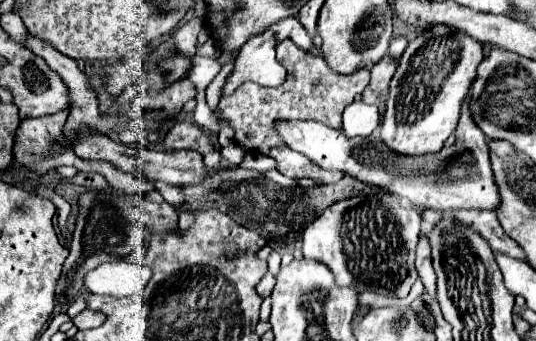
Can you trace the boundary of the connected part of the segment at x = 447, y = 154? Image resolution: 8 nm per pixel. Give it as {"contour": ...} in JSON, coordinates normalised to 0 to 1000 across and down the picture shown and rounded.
{"contour":[[[873,296],[862,308],[862,337],[847,384],[847,425],[799,460],[746,460],[713,419],[705,390],[690,402],[646,402],[638,384],[608,372],[593,355],[522,355],[515,378],[541,437],[575,455],[590,484],[642,501],[646,513],[687,543],[701,543],[735,572],[757,578],[776,607],[922,619],[933,601],[929,543],[914,490],[910,419],[903,390],[896,390],[877,343]]]}

